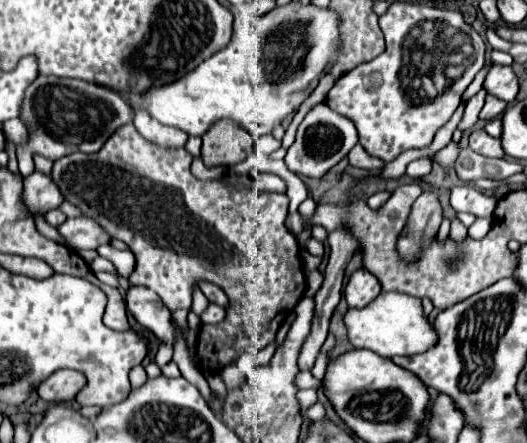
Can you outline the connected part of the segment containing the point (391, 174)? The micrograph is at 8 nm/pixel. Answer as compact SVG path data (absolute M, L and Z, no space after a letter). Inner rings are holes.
M431 146L429 150L407 150L403 152L397 160L393 160L391 164L387 164L387 168L381 172L383 180L397 180L405 174L405 166L417 158L429 158L431 156Z

